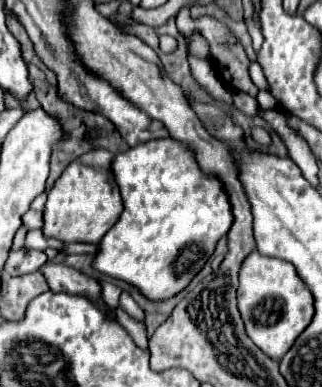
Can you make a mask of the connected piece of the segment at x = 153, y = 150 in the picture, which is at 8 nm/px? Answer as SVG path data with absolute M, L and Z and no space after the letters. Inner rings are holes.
M155 139L149 143L141 143L137 147L131 147L123 153L117 153L111 169L113 169L115 181L121 189L125 209L123 209L119 221L101 239L99 253L95 257L93 267L99 273L105 273L109 277L123 279L123 281L135 285L149 299L155 299L155 301L169 299L187 287L187 283L195 277L195 273L201 269L201 265L213 255L217 241L223 235L227 235L227 231L233 223L233 213L231 213L231 205L229 205L229 197L225 193L225 187L215 175L203 173L195 161L195 153L187 145L181 145L175 139ZM191 245L199 247L205 257L197 257L197 253L193 253L193 249L187 249Z

